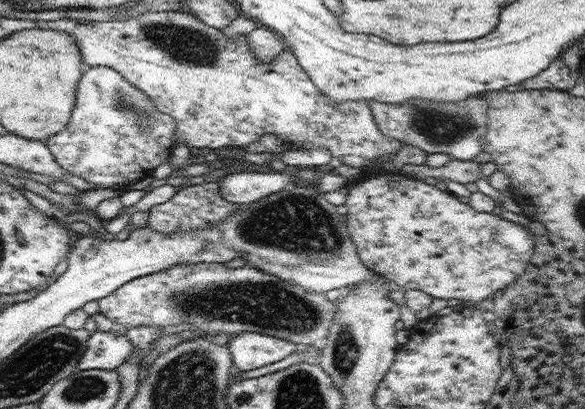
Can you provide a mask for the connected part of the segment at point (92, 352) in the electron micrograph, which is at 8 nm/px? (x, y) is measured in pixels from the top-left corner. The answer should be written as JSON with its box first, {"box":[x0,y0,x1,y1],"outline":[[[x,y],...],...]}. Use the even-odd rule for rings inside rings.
{"box":[77,330,132,370],"outline":[[[96,330],[91,332],[88,346],[77,367],[79,370],[113,370],[131,355],[132,343],[126,334]]]}

